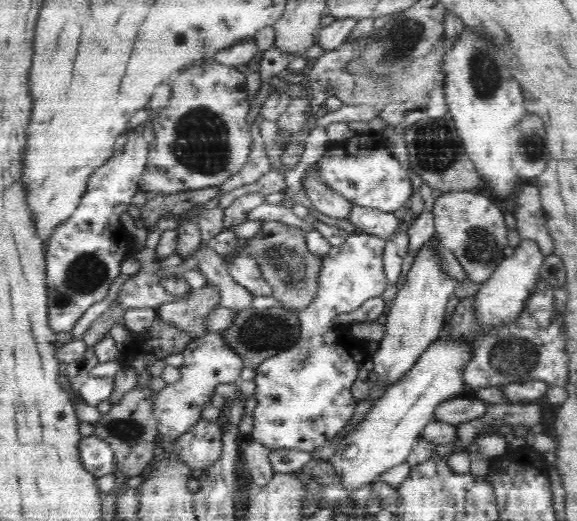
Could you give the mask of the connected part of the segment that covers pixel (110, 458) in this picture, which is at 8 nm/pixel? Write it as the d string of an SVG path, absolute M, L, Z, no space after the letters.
M96 434L83 438L80 442L80 455L84 467L96 478L116 473L116 453L112 445Z

